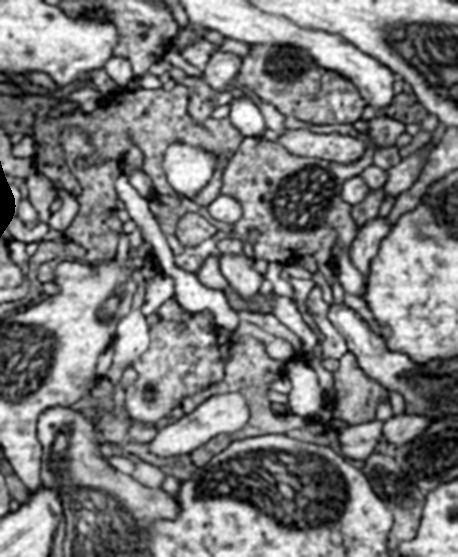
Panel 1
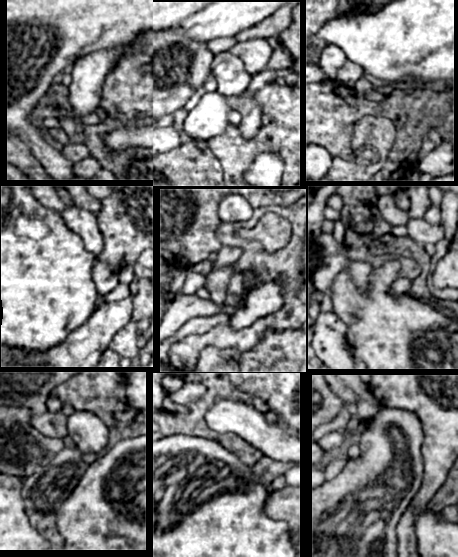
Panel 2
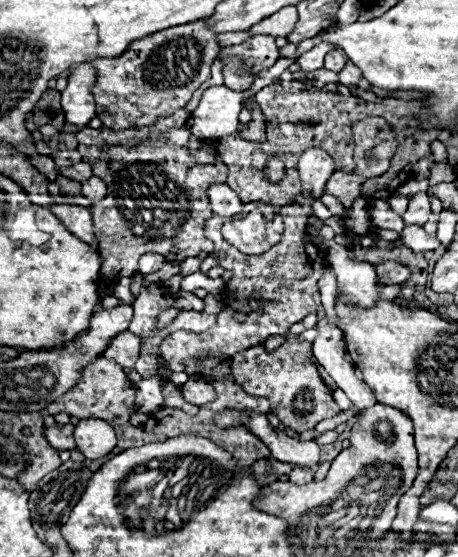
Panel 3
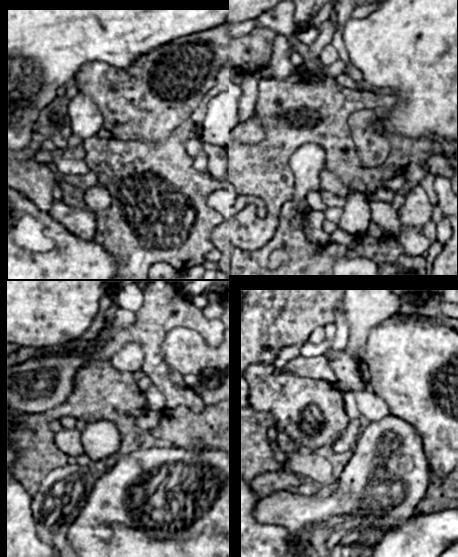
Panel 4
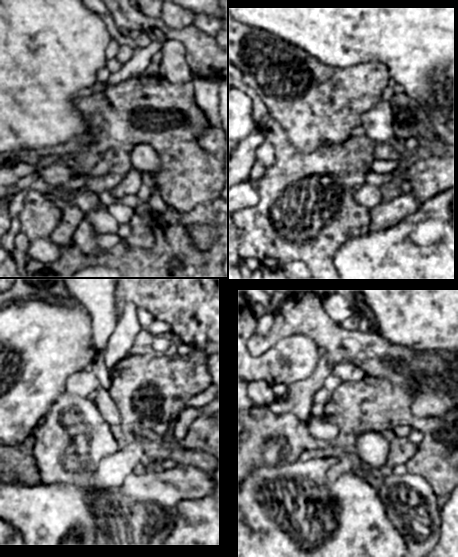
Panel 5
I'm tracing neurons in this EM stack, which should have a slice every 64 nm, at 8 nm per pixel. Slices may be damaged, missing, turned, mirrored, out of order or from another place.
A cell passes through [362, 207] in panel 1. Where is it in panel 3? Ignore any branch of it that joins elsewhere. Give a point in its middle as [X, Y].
[71, 190]

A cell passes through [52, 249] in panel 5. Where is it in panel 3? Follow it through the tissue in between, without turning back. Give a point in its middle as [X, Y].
[413, 237]

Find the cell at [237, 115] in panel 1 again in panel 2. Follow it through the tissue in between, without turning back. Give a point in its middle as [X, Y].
[211, 118]

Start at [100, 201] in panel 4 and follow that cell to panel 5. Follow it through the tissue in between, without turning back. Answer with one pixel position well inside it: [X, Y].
[370, 196]

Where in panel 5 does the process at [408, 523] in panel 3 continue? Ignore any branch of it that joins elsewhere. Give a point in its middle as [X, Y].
[11, 367]

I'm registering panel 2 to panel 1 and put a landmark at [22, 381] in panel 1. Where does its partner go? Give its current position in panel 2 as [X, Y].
[442, 384]

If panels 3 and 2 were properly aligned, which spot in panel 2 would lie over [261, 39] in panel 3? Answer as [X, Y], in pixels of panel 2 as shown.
[255, 41]

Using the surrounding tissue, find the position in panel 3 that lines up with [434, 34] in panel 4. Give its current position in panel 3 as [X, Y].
[435, 38]

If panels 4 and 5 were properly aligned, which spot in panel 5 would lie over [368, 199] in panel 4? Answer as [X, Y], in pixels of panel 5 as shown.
[85, 201]

